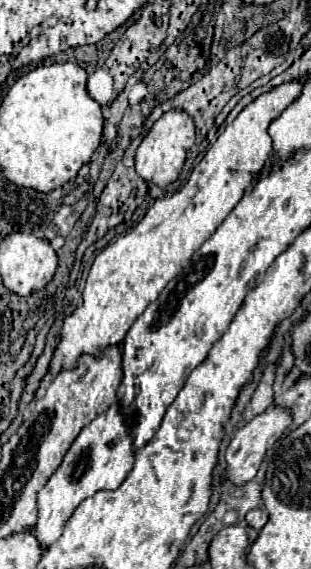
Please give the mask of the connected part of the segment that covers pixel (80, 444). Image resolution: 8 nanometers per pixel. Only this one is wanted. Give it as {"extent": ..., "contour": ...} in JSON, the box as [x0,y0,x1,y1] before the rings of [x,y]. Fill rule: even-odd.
{"extent":[36,400,136,548],"contour":[[[116,400],[106,412],[96,416],[92,424],[82,428],[82,432],[66,452],[62,464],[50,476],[46,486],[38,492],[36,538],[40,546],[48,548],[60,538],[64,524],[70,520],[82,500],[94,496],[98,490],[116,490],[132,470],[134,456],[136,448],[132,448],[128,418],[120,412],[120,402]]]}

